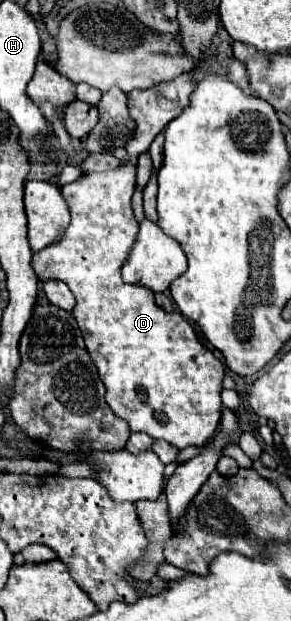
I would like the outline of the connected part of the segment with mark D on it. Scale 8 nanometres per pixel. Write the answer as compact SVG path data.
M194 72L178 76L172 82L158 84L156 88L128 94L128 110L136 120L134 138L126 144L130 160L126 160L116 170L82 174L76 182L66 184L62 188L62 196L70 208L70 226L64 230L64 236L58 244L44 248L44 252L36 252L32 258L32 268L38 280L60 280L74 292L78 304L72 314L84 336L86 350L98 368L100 380L106 386L106 404L112 408L112 412L118 418L124 418L132 432L146 432L150 438L166 440L178 450L188 446L204 446L216 434L222 408L220 390L224 364L214 358L214 354L198 340L194 328L180 312L164 312L160 306L156 306L154 292L126 284L120 276L120 270L128 258L128 252L132 250L132 242L136 240L138 232L138 222L130 206L130 198L136 188L136 160L150 148L158 132L164 130L176 116L180 116L186 106L190 106L192 90Z

